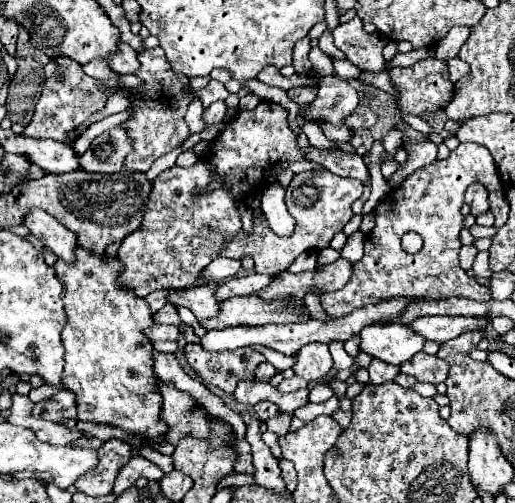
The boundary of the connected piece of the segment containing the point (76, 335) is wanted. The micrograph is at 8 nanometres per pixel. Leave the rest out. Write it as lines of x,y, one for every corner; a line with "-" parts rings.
76,247
76,261
66,263
62,259
56,261
56,277
62,281
62,301
66,311
66,325
62,329
62,343
64,343
64,373
62,373
62,385
76,395
78,405
78,419
94,421
94,423
108,423
114,427
120,427
124,431
144,435
148,441
164,443
162,433
166,431
166,425
158,423
158,393
154,393
154,363
152,363
152,343
142,333
142,329
150,327
152,311
150,305
136,297
134,291
124,289
118,283
120,273
124,271
122,263
106,255
90,253
84,247

